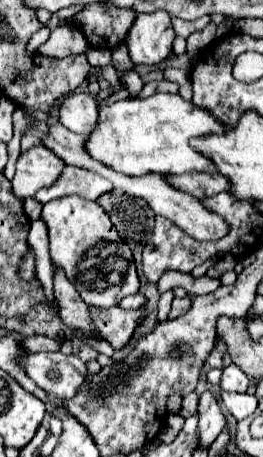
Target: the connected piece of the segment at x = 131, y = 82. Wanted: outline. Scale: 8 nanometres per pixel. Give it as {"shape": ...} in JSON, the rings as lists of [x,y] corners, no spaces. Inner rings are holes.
{"shape":[[[129,71],[129,73],[125,73],[123,75],[123,85],[129,89],[129,93],[131,93],[131,97],[137,97],[139,95],[139,91],[143,89],[143,81],[141,81],[141,77],[137,75],[137,73],[133,73],[133,71]]]}

